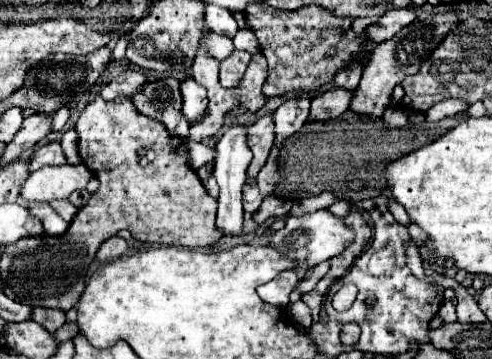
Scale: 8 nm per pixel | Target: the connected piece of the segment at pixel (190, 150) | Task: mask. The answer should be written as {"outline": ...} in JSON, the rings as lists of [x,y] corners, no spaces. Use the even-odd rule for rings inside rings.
{"outline":[[[187,138],[187,154],[189,154],[189,166],[193,170],[199,170],[207,160],[215,158],[215,150],[211,150],[201,142],[193,142],[189,138]]]}

